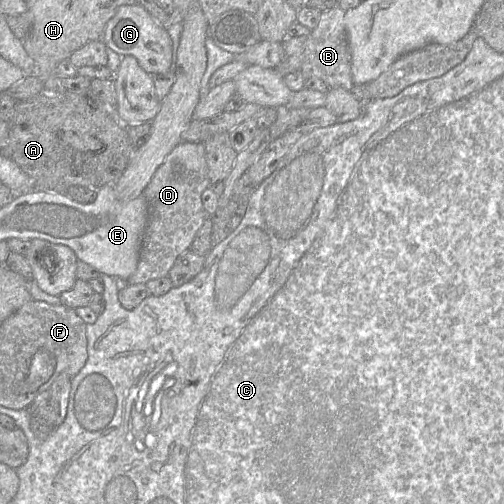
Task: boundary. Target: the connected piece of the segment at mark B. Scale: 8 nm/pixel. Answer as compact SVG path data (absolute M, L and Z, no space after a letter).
M339 6L321 11L317 26L311 30L303 51L300 71L305 79L316 77L323 80L329 88L350 90L354 83L351 77L351 53L344 25L345 11Z

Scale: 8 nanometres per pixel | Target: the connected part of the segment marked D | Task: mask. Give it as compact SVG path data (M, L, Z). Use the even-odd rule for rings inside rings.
M180 142L155 171L142 196L148 203L148 220L139 260L129 284L146 284L169 274L176 259L190 249L193 239L209 217L201 195L210 186L205 146L201 142Z

